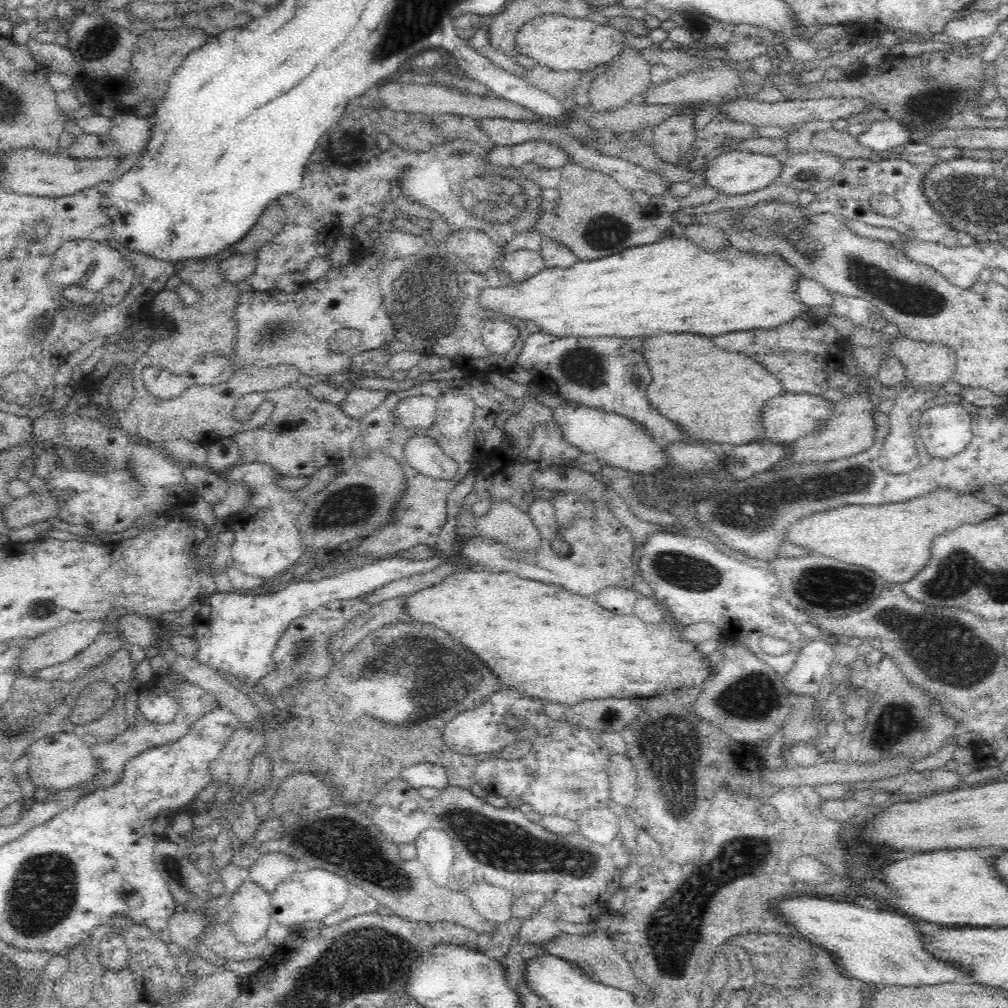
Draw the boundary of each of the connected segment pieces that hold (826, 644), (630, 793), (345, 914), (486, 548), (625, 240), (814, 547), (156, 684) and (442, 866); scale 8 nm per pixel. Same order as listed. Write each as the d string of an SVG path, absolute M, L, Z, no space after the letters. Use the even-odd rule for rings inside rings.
M825 637L815 638L800 649L794 668L784 676L786 691L800 696L816 696L830 665L836 661L830 641Z
M611 753L606 760L610 776L610 798L626 809L636 798L636 769L628 756Z
M349 886L348 896L344 904L336 912L328 914L322 920L322 926L338 924L350 916L374 914L380 907L379 902L372 898L363 888Z
M538 498L530 506L528 513L538 527L541 536L538 550L514 550L494 539L478 536L465 538L458 542L457 553L463 555L477 567L492 573L510 572L554 584L580 596L593 596L596 592L604 591L609 587L633 589L636 563L634 562L634 541L630 532L610 513L608 506L599 501L592 502L592 516L584 518L576 516L568 528L559 528L555 518L555 510L550 500ZM559 535L568 542L571 551L562 557L552 551L550 542Z
M572 162L566 163L560 170L557 204L550 213L544 212L534 228L543 238L561 243L579 260L589 261L612 256L631 247L660 242L666 237L632 197L633 191L618 185L608 174Z
M938 488L906 502L874 506L847 504L806 516L786 530L786 542L812 550L814 554L869 568L886 584L898 585L908 582L925 567L934 537L945 535L966 521L977 523L1000 513L1002 510L997 506L977 499L972 493L957 494Z
M170 668L164 675L155 675L147 683L141 683L137 706L148 723L166 724L174 720L178 704L174 702L168 690L172 688L172 682L185 679L182 673Z
M426 828L414 840L418 860L429 877L440 887L446 887L449 869L454 861L452 839L443 830Z

